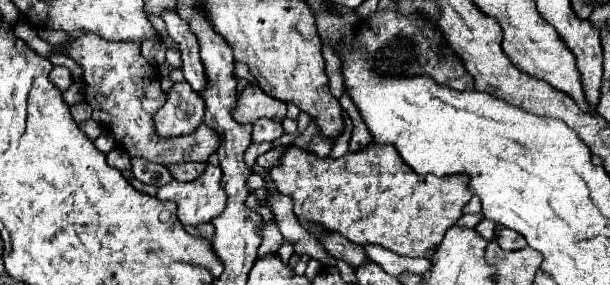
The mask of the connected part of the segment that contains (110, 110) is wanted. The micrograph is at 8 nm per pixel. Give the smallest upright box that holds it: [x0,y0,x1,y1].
[65,33,219,165]

